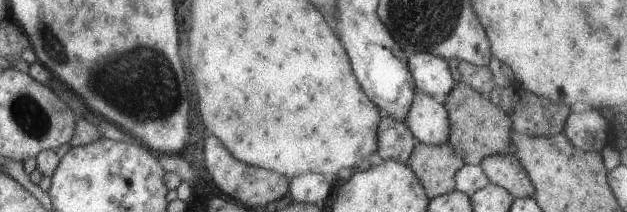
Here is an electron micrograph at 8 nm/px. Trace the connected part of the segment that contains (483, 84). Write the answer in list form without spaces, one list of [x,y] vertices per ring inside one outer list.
[[[451,58],[448,64],[456,83],[469,84],[479,93],[490,96],[496,84],[494,83],[494,76],[488,66],[483,67],[470,64],[457,58]]]

